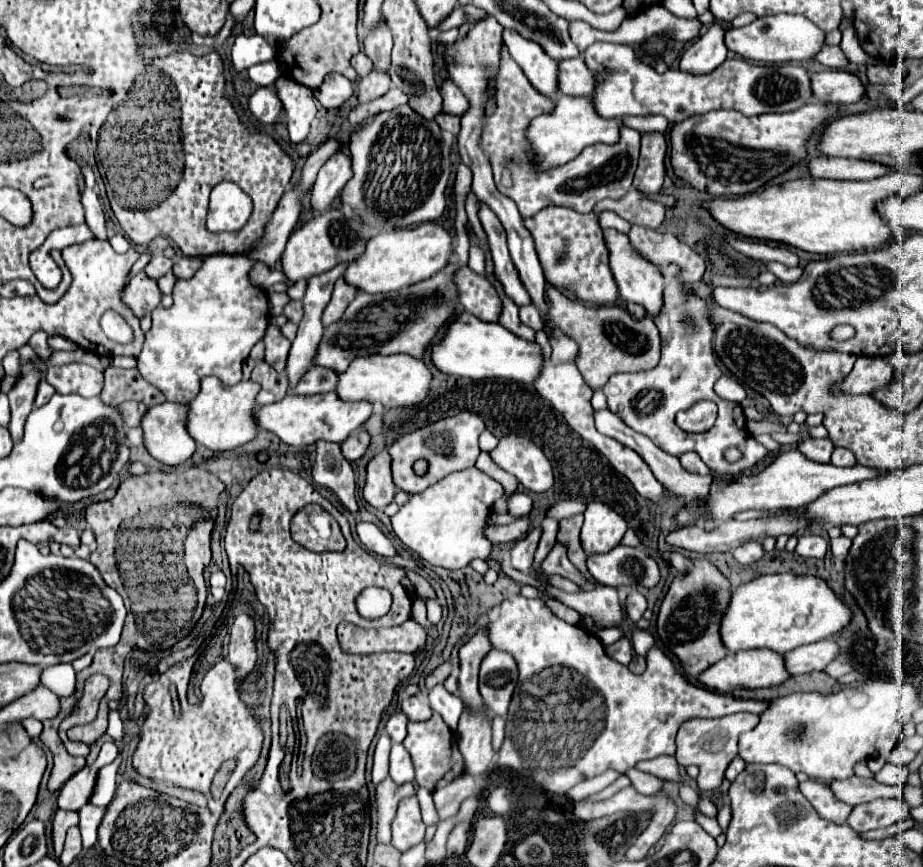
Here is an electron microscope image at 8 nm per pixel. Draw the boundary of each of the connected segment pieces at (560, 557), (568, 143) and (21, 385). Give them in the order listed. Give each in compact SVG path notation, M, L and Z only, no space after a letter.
M557 541L555 547L549 551L549 555L545 557L545 561L541 563L541 569L543 569L543 573L557 573L557 575L563 575L563 577L571 579L573 583L585 587L585 591L593 589L593 585L587 583L587 581L577 573L577 569L571 565L571 561L567 559L567 547L561 545L559 541Z
M559 95L555 109L549 113L543 113L535 117L525 133L525 139L531 145L531 153L535 159L535 167L539 171L547 171L551 167L565 165L567 161L575 159L585 147L595 145L595 143L617 143L619 137L619 127L621 119L601 119L593 103L585 97L569 97L569 95Z
M31 371L25 377L21 377L13 389L7 393L9 397L9 407L11 407L11 421L7 425L11 439L17 443L23 439L23 423L27 419L27 415L33 409L33 399L35 399L35 391L37 391L37 383L39 383L41 375L39 371Z

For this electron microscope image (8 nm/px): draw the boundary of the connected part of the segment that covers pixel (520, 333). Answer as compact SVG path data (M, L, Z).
M505 299L505 311L503 311L499 323L501 323L505 329L509 329L513 335L517 335L517 337L521 337L521 339L525 339L525 341L529 341L529 343L535 341L535 331L529 329L529 327L525 327L525 325L519 321L519 309L517 309L517 305L515 305L511 299Z

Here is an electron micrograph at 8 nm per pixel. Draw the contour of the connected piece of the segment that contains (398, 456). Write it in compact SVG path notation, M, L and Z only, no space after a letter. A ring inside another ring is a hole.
M461 411L455 417L441 419L441 421L433 423L433 425L423 427L423 429L417 429L417 431L411 431L407 435L401 435L387 449L391 459L393 459L393 465L391 465L393 467L393 481L397 483L397 487L401 491L419 493L419 491L425 491L427 487L439 483L443 477L447 477L453 471L463 471L467 467L473 467L479 453L481 453L479 445L477 445L477 439L479 439L483 429L485 429L485 423L483 423L483 419L479 415L469 413L469 411ZM419 459L425 459L429 463L425 475L417 475L413 471L413 465Z

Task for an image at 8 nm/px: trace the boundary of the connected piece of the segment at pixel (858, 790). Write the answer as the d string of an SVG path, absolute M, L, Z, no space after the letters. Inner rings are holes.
M851 775L849 779L843 779L837 783L829 783L829 787L837 799L841 799L843 803L849 803L849 805L865 803L865 801L877 799L877 797L903 799L903 787L883 785L875 779L865 779L865 777L857 777L857 775Z

